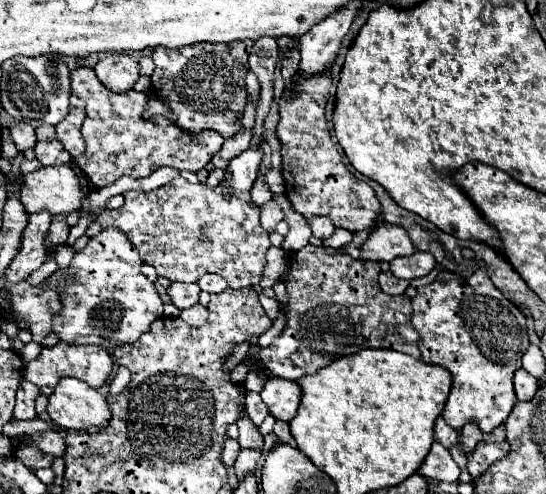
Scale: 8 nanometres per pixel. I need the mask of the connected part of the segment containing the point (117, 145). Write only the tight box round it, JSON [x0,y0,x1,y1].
[71,68,225,188]

